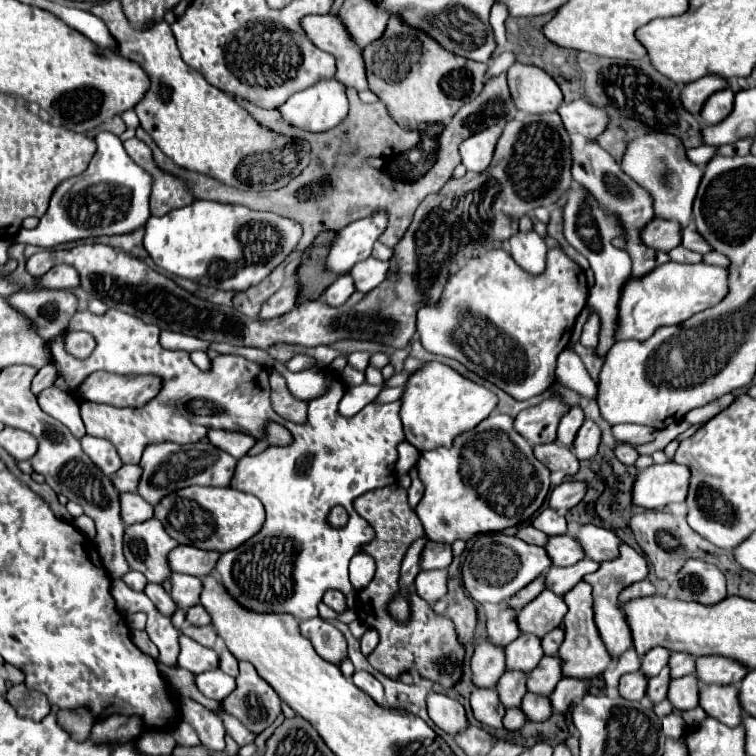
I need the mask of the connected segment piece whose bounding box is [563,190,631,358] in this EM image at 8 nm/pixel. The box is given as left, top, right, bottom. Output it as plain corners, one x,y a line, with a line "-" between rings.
573,190
567,196
565,204
565,238
567,242
579,250
591,264
591,270
595,272
595,286
589,290
589,300
587,304
597,312
601,320
601,330
599,330
599,344
595,348
595,354
603,358
609,348
615,344
615,330
617,330
617,320
619,320
619,298
625,282
631,276
631,258
625,250
619,250
611,244
615,236
621,234
621,224
613,214
607,214
599,208
597,200
587,194
585,190

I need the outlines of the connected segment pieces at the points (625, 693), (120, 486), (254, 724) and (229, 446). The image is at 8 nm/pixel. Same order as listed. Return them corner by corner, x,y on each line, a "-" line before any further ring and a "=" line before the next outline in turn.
631,672
625,674
619,682
619,694
627,700
643,700
645,698
645,686
647,686
647,676
643,672
=
123,464
111,478
119,492
137,492
137,482
141,478
141,468
133,464
=
239,662
239,676
237,676
237,688
221,702
221,708
235,716
237,720
241,720
249,730
253,732
263,732
265,728
269,728
275,718
281,714
281,700
277,696
277,692
265,684
265,680
259,678
259,674
255,672
255,668
249,662
=
209,430
207,438
213,446
225,450
233,458
245,456
249,452
249,448
255,444
255,438
251,438
247,434
239,434
239,432
227,432
227,430

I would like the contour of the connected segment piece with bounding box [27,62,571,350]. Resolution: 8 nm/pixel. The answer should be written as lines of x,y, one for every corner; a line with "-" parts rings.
515,62
509,68
507,78
515,106
529,114
519,114
505,124
493,162
483,174
467,172
459,180
451,178
437,194
427,196
419,204
411,228
395,246
395,254
399,254
399,258
391,258
391,272
387,280
367,294
355,292
349,302
339,308
329,306
323,300
307,300
281,318
249,320
229,306
213,306
209,300
189,294
171,278
155,270
151,270
149,278
149,266
143,260
117,252
105,244
83,244
73,250
37,252
27,260
27,272
31,276
41,276
57,264
75,266
81,278
81,288
105,302
109,308
133,314
147,324
159,326
161,330
181,332
207,342
227,342
233,346
255,346
267,350
277,342
329,346
341,338
357,338
379,340
395,348
403,348
415,334
417,310
425,304
435,304
441,298
441,290
451,274
447,264
453,262
461,246
505,242
519,232
519,216
531,214
539,206
555,204
571,186
571,138
563,128
561,116
555,112
563,102
561,88
545,70
521,62

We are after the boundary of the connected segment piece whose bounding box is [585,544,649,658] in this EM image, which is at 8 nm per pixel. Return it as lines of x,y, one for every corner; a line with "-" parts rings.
623,544
621,548
621,554
615,558
615,560
609,560
609,562
601,562
599,570
593,572
593,574
587,574
585,576
585,582
589,582
593,586
593,600
595,600
595,624
599,628
599,634
607,646
607,650
613,654
613,658
621,656
627,648
631,648
631,628
627,624
627,618
625,618
625,612
621,610
621,602
619,602
619,594
623,588
635,584
635,582
641,582
647,578
649,574
649,566
647,566
647,560
637,552
633,550
631,546

